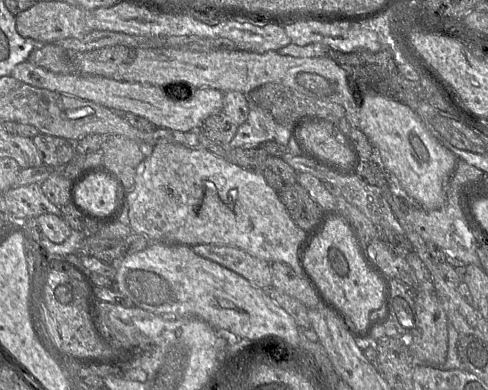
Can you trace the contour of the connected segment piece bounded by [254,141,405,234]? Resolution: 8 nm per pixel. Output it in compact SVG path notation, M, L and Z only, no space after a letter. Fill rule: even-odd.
M267 141L258 145L258 148L263 149L271 156L282 158L287 164L289 164L296 172L306 172L315 176L322 182L322 185L331 193L334 197L343 196L349 203L356 206L367 218L369 218L376 226L390 227L398 234L405 234L405 231L395 216L390 204L386 199L386 189L367 183L362 177L356 176L344 176L338 175L334 172L328 171L312 161L298 155L293 155L289 152L287 146L287 152L284 152L284 146L275 142Z

